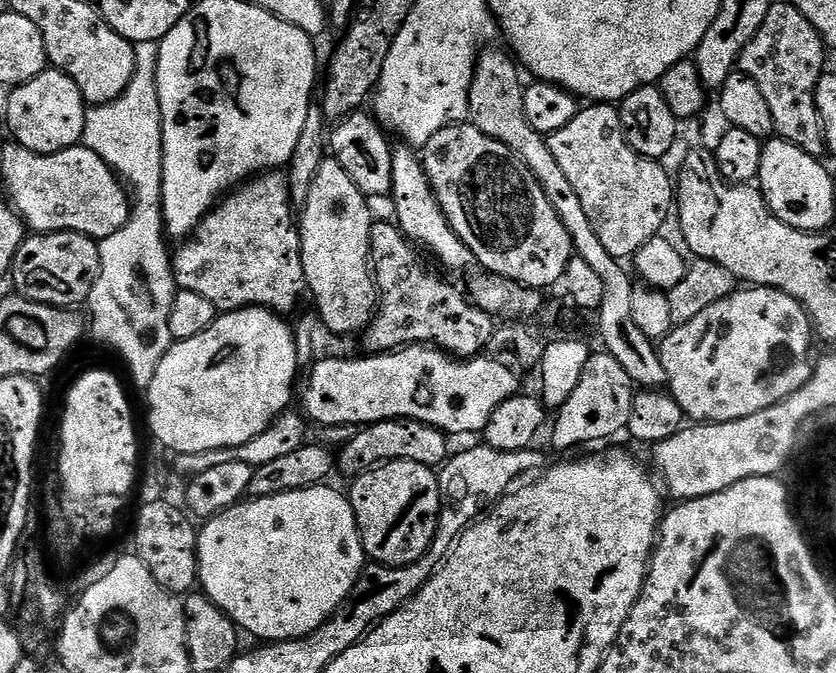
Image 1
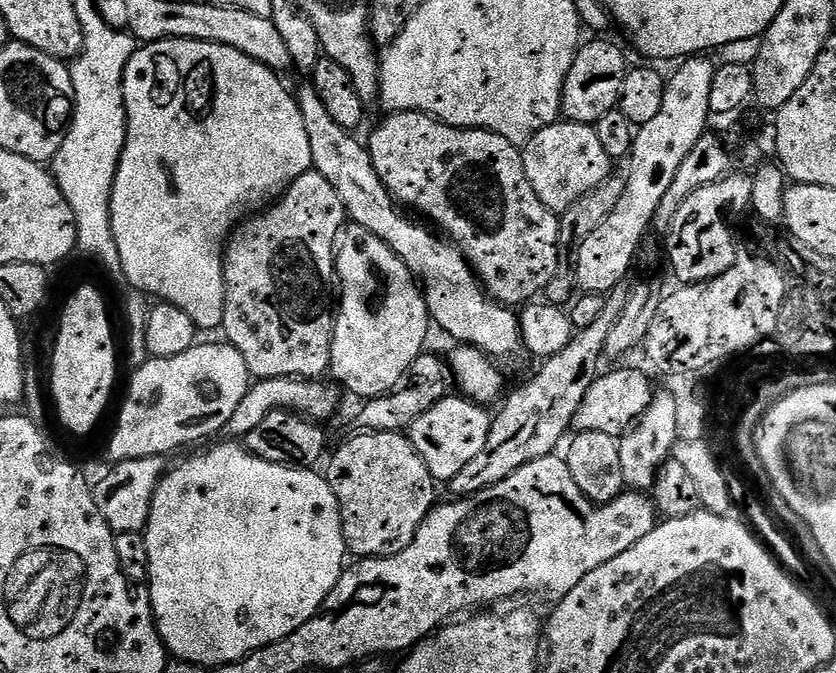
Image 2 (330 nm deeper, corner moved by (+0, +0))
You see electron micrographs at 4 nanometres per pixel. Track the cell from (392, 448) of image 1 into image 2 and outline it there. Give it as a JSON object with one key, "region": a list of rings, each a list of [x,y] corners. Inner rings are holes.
{"region":[[[449,394],[430,406],[426,414],[418,414],[418,418],[414,418],[406,435],[422,462],[426,462],[426,470],[430,470],[433,480],[452,480],[454,474],[460,473],[469,462],[478,458],[478,454],[482,454],[482,446],[486,446],[486,438],[490,438],[492,429],[493,413],[488,411],[485,405],[477,404],[463,394]]]}

